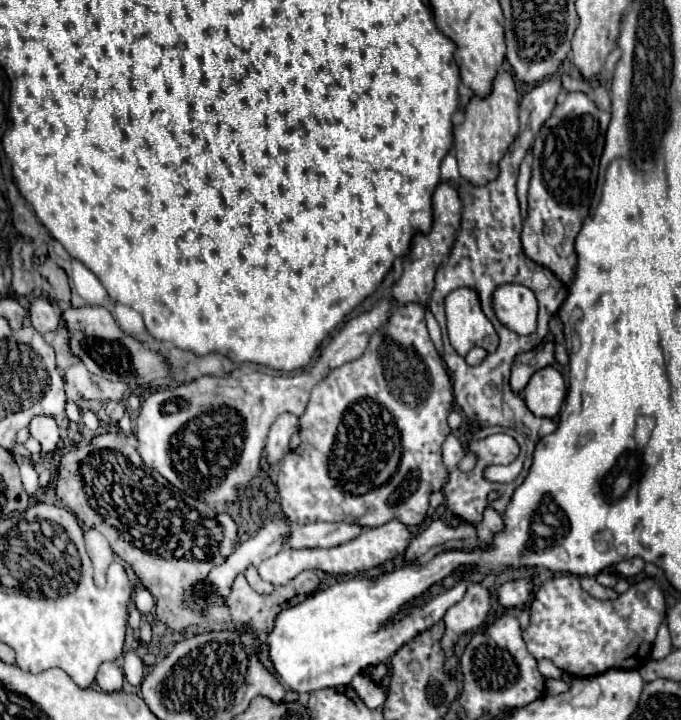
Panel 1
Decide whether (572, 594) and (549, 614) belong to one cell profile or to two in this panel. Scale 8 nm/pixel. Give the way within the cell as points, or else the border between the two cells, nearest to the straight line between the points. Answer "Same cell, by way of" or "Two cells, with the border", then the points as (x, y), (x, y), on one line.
Same cell, by way of (575, 612)

